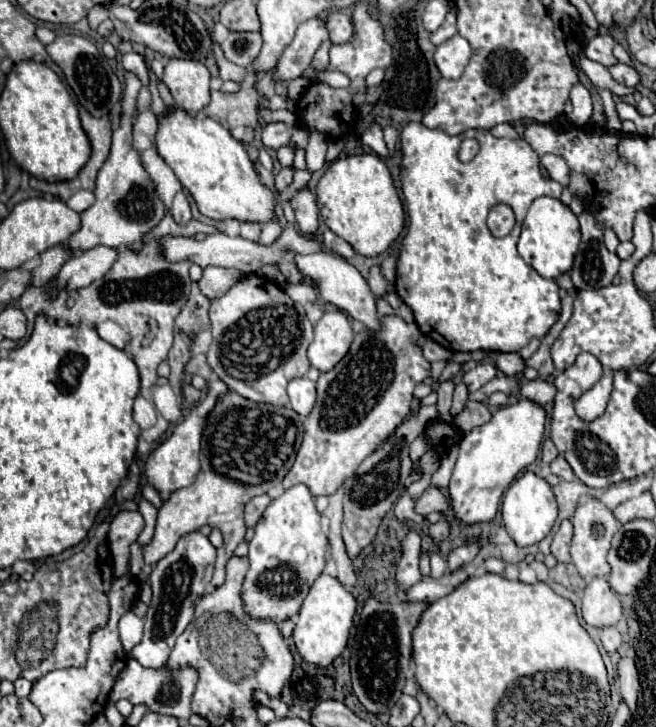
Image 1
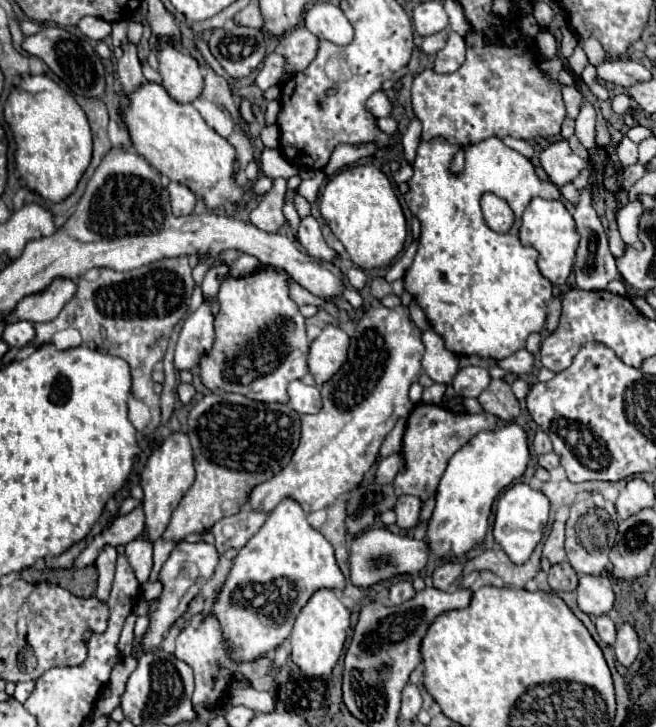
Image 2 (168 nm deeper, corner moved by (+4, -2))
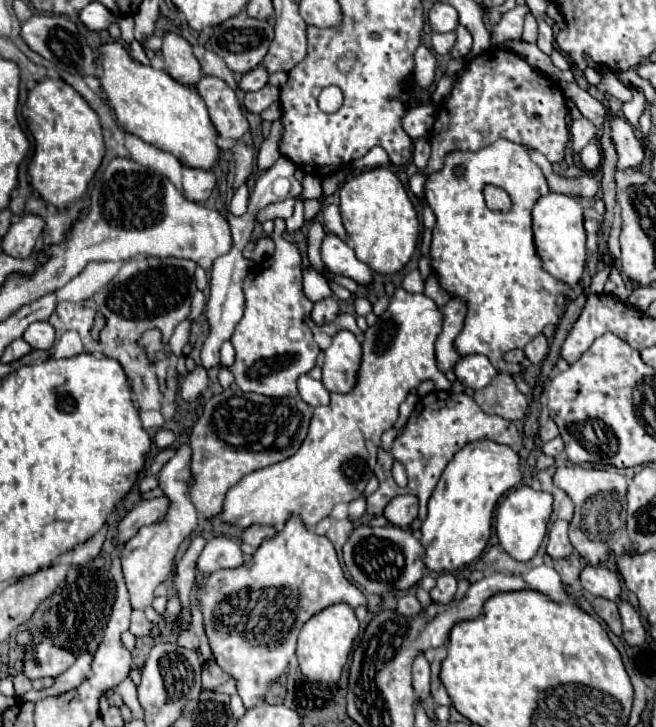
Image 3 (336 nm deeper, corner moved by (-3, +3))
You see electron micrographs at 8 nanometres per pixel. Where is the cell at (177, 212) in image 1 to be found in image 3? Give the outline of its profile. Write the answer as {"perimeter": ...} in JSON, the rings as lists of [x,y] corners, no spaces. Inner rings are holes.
{"perimeter":[[[184,167],[182,169],[182,193],[188,201],[206,203],[216,185],[216,175],[202,169]]]}

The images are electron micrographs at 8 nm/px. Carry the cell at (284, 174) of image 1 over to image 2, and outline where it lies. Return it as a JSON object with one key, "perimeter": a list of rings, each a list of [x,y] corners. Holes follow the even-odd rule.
{"perimeter":[[[277,178],[273,190],[261,198],[259,206],[251,212],[251,224],[265,232],[279,232],[285,224],[283,208],[283,194],[287,190],[287,178]]]}

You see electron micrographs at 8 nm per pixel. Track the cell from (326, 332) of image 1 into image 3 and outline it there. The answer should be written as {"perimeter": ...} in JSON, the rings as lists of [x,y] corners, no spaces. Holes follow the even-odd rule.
{"perimeter":[[[342,329],[332,337],[332,345],[324,351],[322,383],[328,391],[348,393],[356,383],[362,349],[354,333]]]}

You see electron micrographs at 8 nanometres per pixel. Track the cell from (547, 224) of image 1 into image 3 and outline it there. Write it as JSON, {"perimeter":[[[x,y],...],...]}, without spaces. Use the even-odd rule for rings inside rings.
{"perimeter":[[[548,193],[540,197],[532,209],[534,219],[534,243],[542,257],[544,269],[556,279],[574,285],[580,281],[586,263],[586,231],[582,225],[582,205],[562,193]]]}

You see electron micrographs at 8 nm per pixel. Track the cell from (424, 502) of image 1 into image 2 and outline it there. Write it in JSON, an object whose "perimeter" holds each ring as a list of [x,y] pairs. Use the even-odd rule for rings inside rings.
{"perimeter":[[[399,496],[395,504],[395,514],[397,514],[397,526],[403,530],[415,528],[417,518],[421,512],[421,500],[413,496]]]}

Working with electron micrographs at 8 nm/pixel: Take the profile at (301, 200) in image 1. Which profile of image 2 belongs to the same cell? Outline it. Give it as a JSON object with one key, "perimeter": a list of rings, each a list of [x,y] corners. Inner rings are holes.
{"perimeter":[[[307,216],[301,220],[299,226],[299,244],[305,248],[305,252],[317,260],[335,264],[339,260],[339,254],[331,250],[321,234],[321,226],[313,216]]]}

